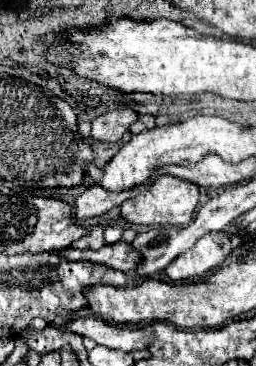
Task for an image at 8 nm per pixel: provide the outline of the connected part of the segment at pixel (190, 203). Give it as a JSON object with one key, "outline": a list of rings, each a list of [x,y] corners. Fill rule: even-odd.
{"outline":[[[162,174],[142,194],[138,194],[136,198],[126,200],[120,208],[122,208],[122,216],[132,224],[184,226],[184,224],[190,222],[192,212],[198,204],[198,198],[200,198],[200,190],[198,190],[196,184],[192,184],[188,180],[178,180],[176,176],[170,176],[170,174]]]}

